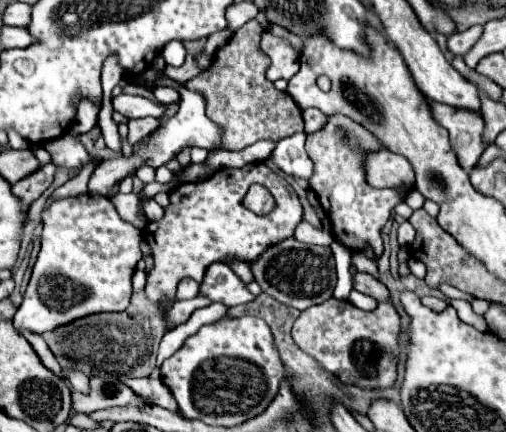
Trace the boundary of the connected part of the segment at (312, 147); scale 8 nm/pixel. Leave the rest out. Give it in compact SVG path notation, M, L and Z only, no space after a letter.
M341 115L329 117L329 123L321 131L307 135L307 155L313 161L309 187L331 221L331 235L353 253L371 249L375 259L383 253L381 229L389 221L393 207L401 201L401 195L393 189L373 189L365 185L363 159L369 151L379 149L381 145L369 131L363 131L363 127L357 127L357 123Z

